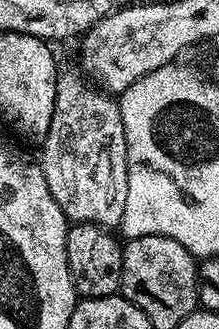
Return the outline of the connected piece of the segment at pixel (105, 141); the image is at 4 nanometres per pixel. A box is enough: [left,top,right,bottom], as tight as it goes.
[40,68,128,228]

